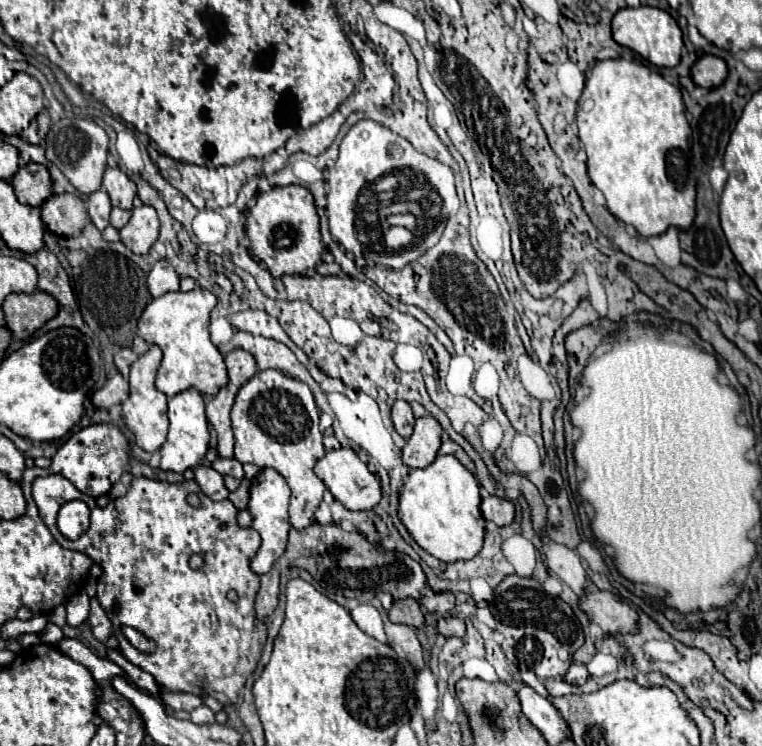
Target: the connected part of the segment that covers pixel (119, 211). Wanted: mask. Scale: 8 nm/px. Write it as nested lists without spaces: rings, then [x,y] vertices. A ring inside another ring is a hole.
[[[113,208],[111,212],[111,226],[115,226],[117,230],[121,230],[131,218],[131,210],[123,210],[123,208]]]

